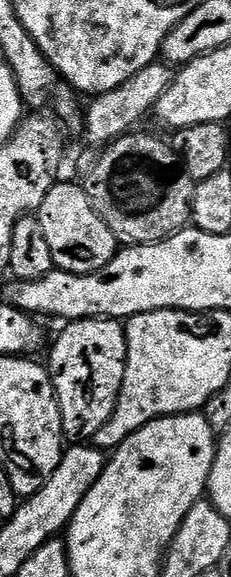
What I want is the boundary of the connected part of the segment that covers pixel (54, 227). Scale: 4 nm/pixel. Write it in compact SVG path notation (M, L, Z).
M56 183L38 209L38 219L42 234L46 234L46 242L50 245L50 254L54 258L56 268L61 272L100 272L102 266L109 264L117 254L118 245L110 226L102 222L87 191L81 185L79 188L76 184Z

